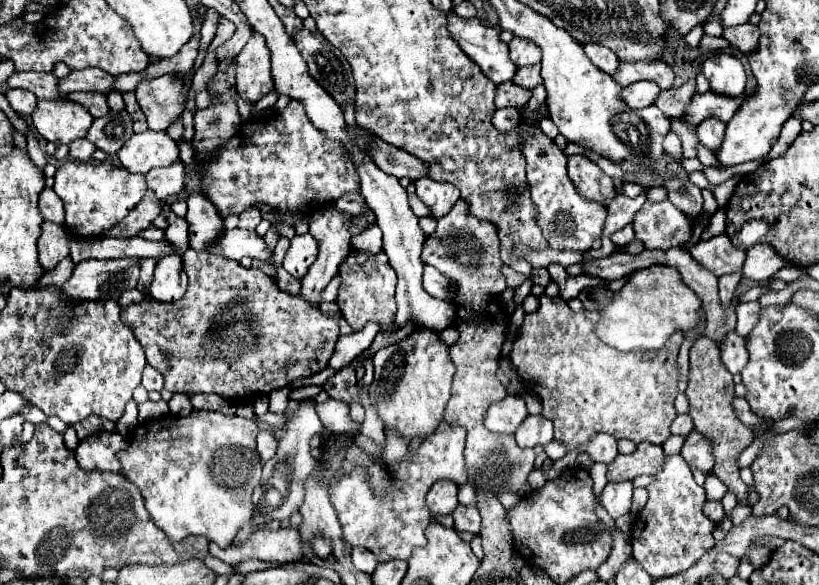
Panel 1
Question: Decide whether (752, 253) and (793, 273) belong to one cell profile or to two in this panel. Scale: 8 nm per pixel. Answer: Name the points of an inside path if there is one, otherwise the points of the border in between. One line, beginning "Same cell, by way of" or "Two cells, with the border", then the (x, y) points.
Two cells, with the border (770, 281), (770, 279), (774, 277), (774, 275), (777, 272), (780, 272), (781, 268), (784, 268), (788, 263)

